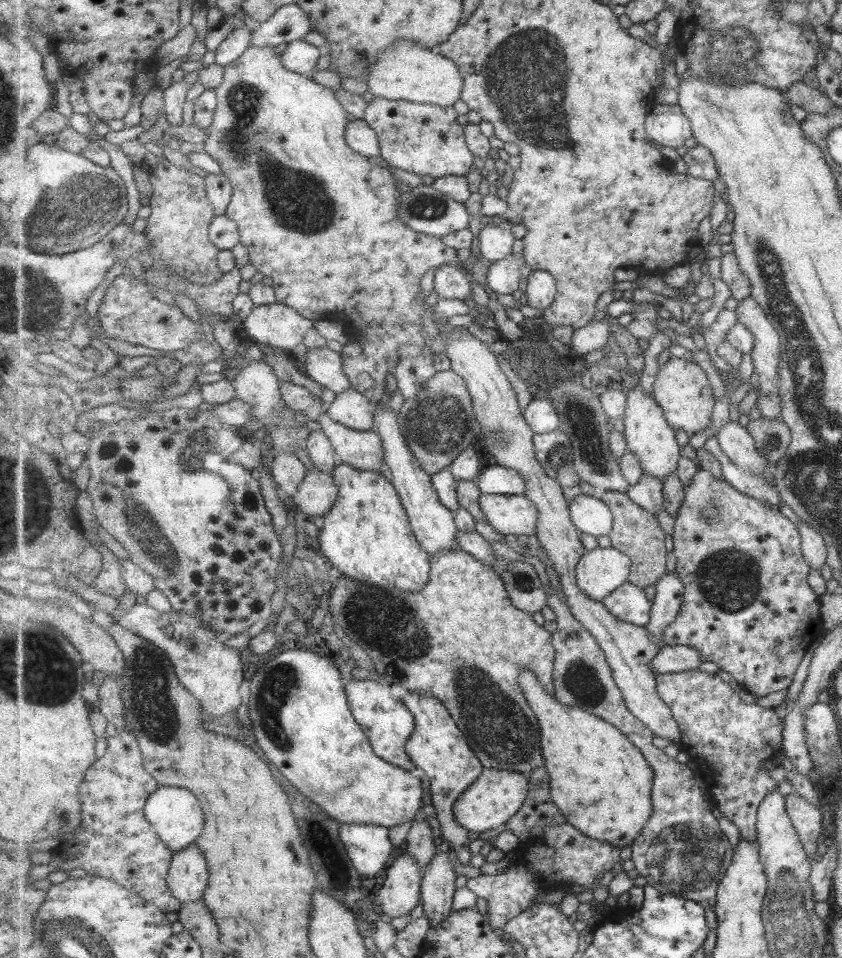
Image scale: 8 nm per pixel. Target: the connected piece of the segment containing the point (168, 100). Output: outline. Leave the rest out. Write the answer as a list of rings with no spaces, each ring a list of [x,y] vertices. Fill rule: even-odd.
[[[193,71],[187,73],[184,77],[184,81],[180,83],[173,82],[170,87],[168,87],[165,92],[165,112],[168,123],[170,124],[183,124],[183,106],[188,104],[187,92],[189,88],[195,84],[195,82],[200,81],[199,71]]]

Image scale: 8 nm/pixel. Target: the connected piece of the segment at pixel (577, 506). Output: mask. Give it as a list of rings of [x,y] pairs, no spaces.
[[[580,494],[570,503],[571,518],[583,533],[607,536],[614,529],[614,514],[603,500]]]

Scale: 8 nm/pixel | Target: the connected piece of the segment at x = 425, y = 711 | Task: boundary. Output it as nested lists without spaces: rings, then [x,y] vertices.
[[[409,691],[402,701],[415,718],[415,731],[406,744],[406,751],[430,780],[432,802],[441,824],[443,838],[449,842],[460,863],[471,866],[471,858],[474,854],[470,851],[472,841],[469,840],[469,830],[458,823],[454,815],[454,806],[463,793],[479,780],[486,768],[475,751],[471,750],[470,743],[459,729],[458,723],[452,718],[450,710],[433,694]]]

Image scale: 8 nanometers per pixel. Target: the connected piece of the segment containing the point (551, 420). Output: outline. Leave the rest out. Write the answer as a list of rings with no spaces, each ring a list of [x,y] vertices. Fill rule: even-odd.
[[[545,395],[533,398],[523,415],[535,434],[555,432],[562,424],[557,407]]]

